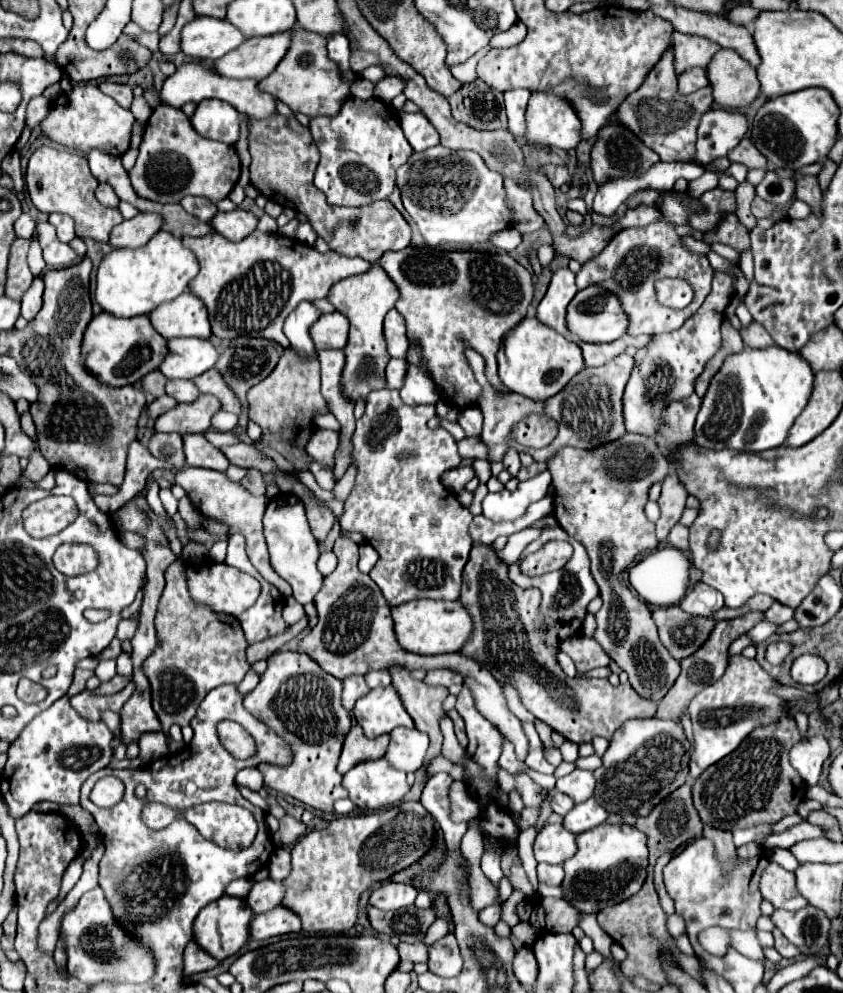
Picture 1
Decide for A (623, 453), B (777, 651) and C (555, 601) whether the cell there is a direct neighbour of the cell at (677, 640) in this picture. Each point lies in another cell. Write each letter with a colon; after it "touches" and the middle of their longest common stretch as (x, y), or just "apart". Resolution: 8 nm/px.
A: touches (660, 639)
B: apart
C: apart

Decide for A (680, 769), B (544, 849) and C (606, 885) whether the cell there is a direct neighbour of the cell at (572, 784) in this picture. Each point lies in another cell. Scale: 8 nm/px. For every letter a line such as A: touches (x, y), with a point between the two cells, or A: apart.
A: touches (595, 783)
B: apart
C: apart

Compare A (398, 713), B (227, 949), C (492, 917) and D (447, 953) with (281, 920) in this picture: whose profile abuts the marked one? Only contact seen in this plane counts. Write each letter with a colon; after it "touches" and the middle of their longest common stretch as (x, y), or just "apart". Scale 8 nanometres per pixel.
A: apart
B: touches (249, 927)
C: apart
D: apart

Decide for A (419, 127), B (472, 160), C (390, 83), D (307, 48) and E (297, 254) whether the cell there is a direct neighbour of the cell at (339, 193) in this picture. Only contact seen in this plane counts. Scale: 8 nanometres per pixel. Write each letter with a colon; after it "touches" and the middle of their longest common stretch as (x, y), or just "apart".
A: touches (404, 132)
B: touches (399, 167)
C: touches (382, 101)
D: touches (336, 114)
E: apart

